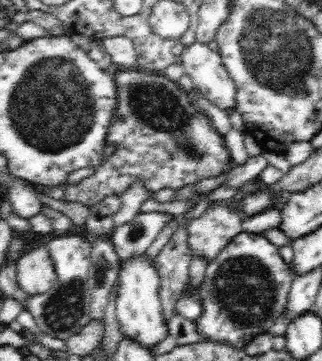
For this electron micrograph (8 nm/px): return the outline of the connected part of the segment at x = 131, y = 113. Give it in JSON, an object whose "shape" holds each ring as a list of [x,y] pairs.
{"shape":[[[116,68],[112,69],[112,72],[117,85],[118,105],[115,117],[108,129],[106,142],[121,144],[119,151],[115,157],[111,157],[111,161],[98,166],[93,175],[80,179],[74,184],[68,184],[64,190],[63,199],[89,207],[113,193],[122,194],[135,177],[142,177],[148,191],[155,192],[165,187],[179,189],[199,179],[217,177],[221,171],[228,168],[231,164],[231,155],[223,137],[219,136],[203,111],[190,102],[189,93],[183,91],[177,82],[169,80],[165,75],[157,75],[148,71]]]}

